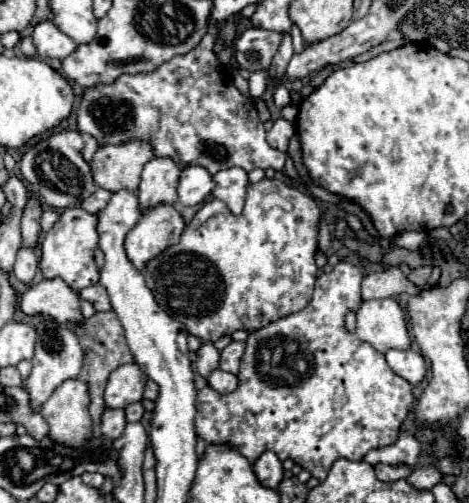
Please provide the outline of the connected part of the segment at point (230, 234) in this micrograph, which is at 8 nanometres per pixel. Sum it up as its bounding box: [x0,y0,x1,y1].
[143,179,321,343]

